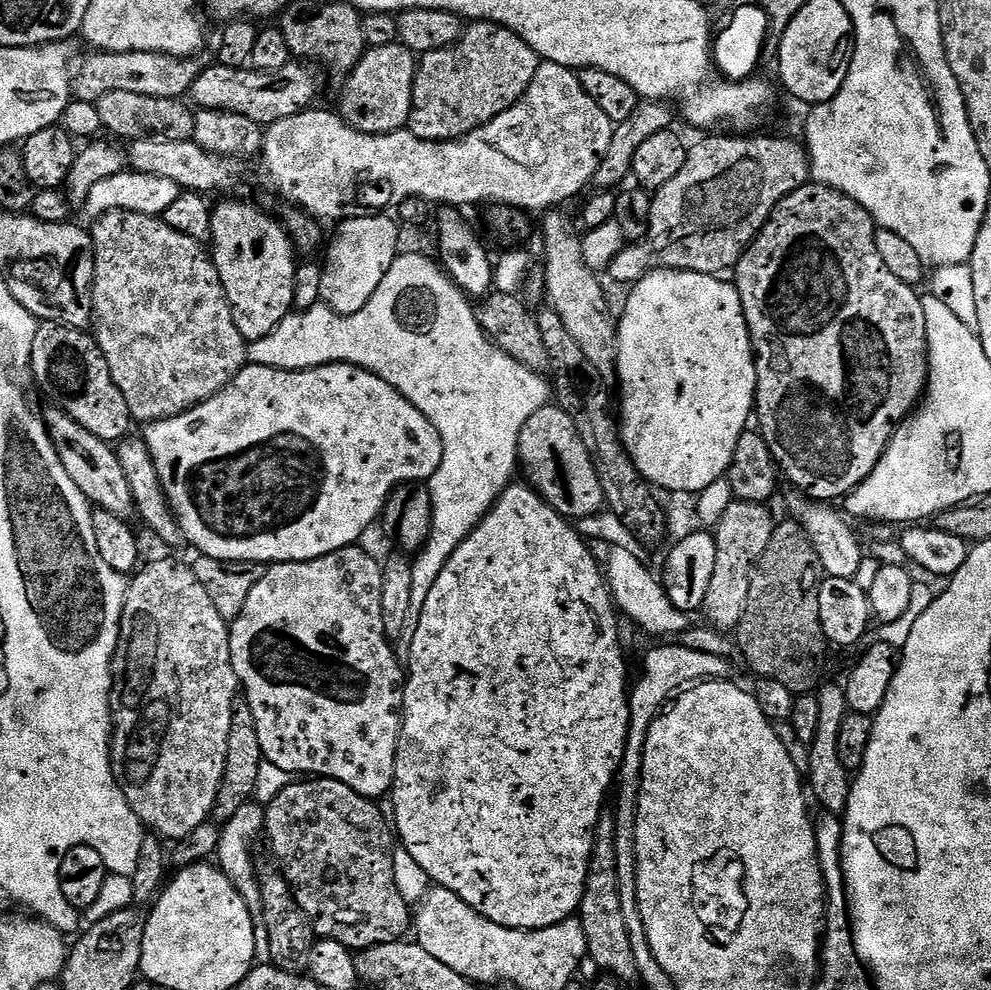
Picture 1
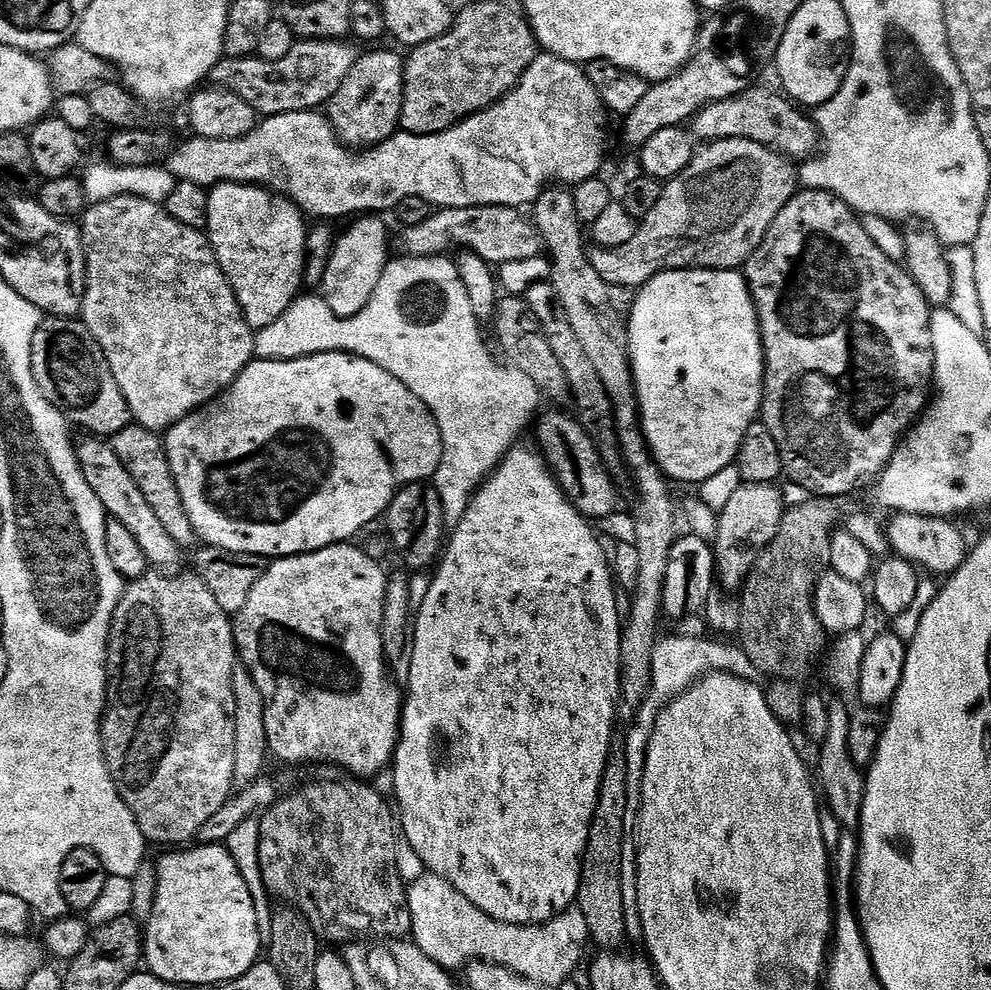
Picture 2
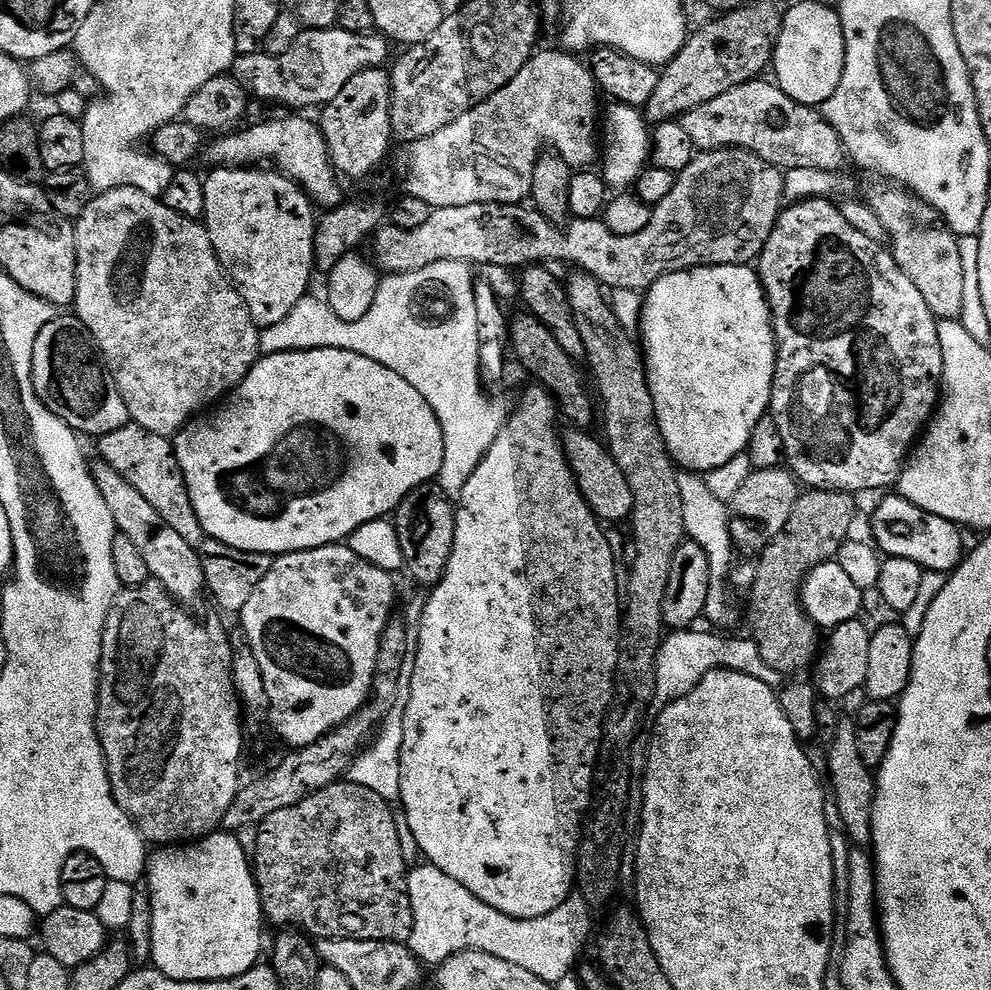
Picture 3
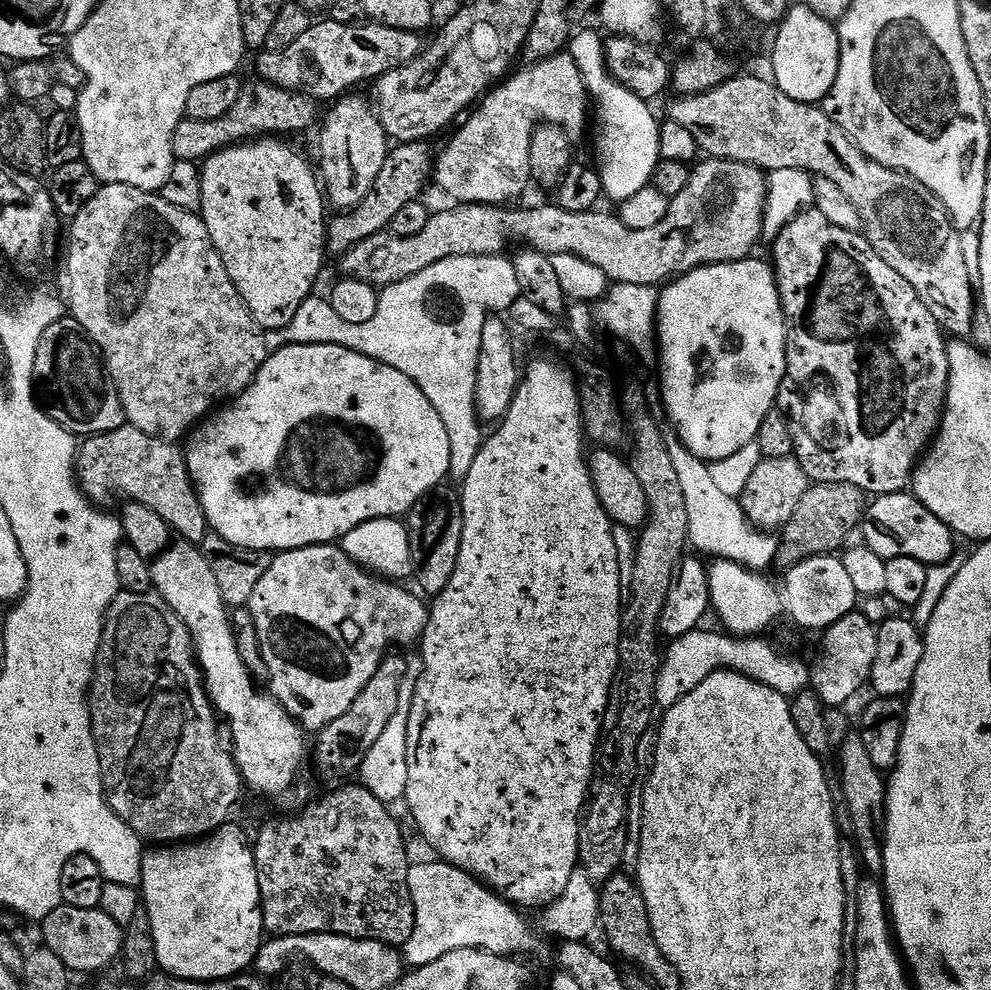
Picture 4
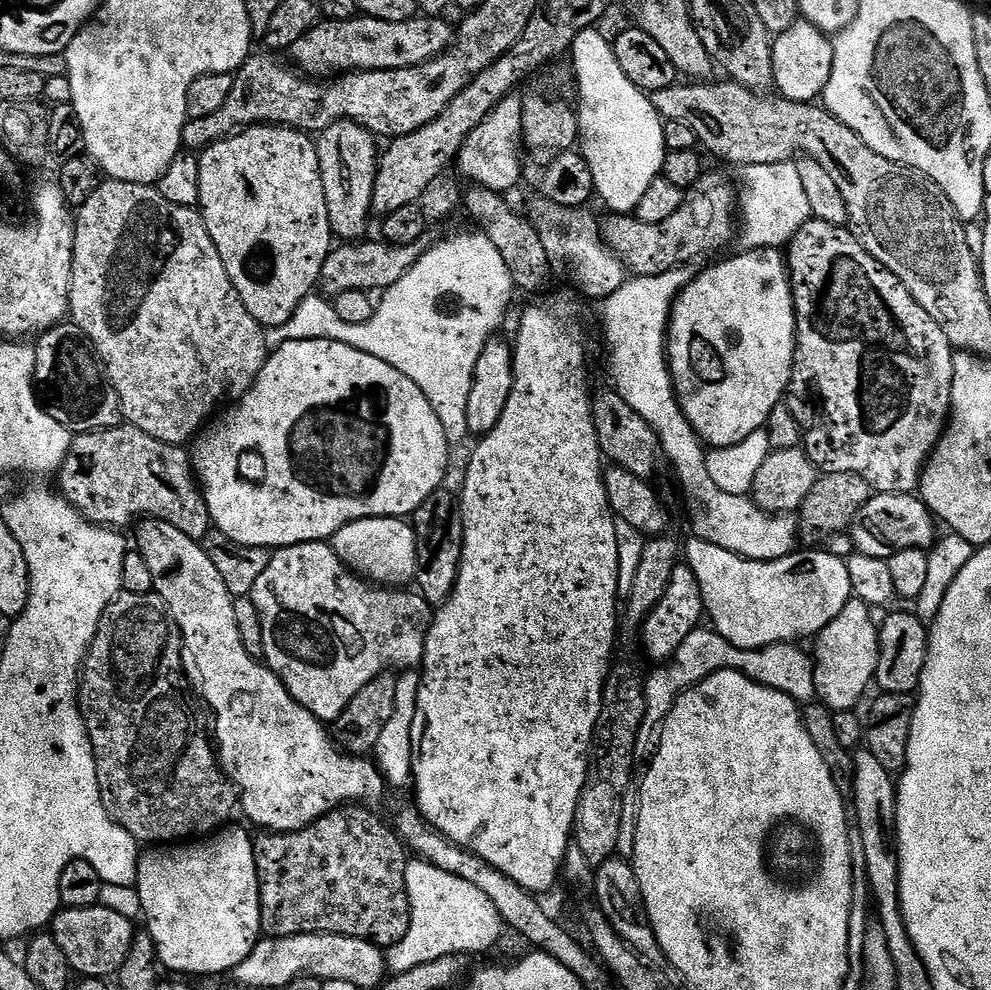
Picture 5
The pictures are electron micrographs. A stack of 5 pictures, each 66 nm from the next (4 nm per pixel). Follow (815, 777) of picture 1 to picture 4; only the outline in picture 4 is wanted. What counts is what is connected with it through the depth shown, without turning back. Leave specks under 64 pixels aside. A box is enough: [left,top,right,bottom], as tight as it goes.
[838,734,887,874]

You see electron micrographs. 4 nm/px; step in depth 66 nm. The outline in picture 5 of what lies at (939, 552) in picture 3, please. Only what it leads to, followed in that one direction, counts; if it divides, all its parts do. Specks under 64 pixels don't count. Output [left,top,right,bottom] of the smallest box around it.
[850,494,938,560]

